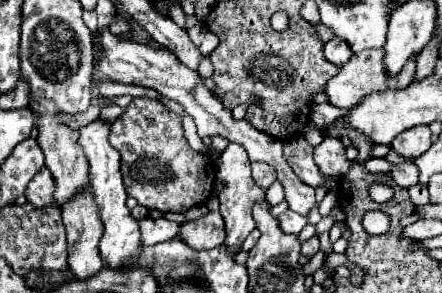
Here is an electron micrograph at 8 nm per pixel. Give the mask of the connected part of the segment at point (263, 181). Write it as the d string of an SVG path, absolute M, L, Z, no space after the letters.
M252 162L252 178L256 184L260 184L266 190L276 180L276 172L274 172L274 168L270 168L264 162Z

